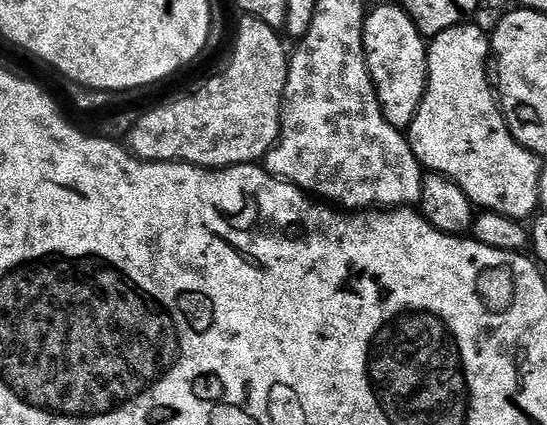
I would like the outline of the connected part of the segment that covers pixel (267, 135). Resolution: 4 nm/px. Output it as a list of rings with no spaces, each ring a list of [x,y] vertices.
[[[250,16],[240,19],[231,63],[216,78],[188,98],[167,102],[136,117],[135,127],[125,139],[136,158],[144,162],[187,162],[204,168],[246,166],[266,159],[279,140],[289,50],[283,47],[284,39],[276,27]]]

